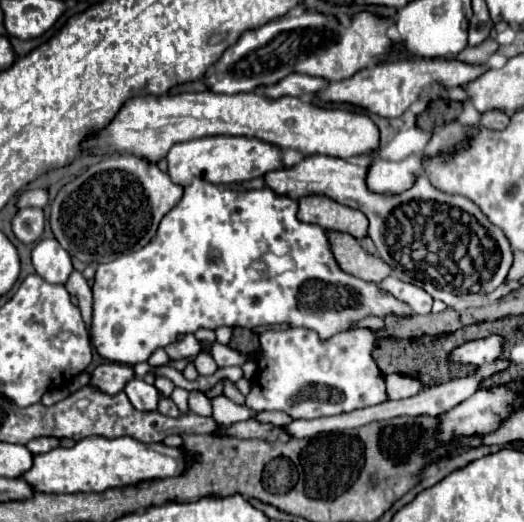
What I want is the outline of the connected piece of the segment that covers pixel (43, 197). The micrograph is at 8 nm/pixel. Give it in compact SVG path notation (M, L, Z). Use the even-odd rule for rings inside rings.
M25 190L19 194L19 200L17 200L17 208L29 208L29 206L37 206L37 208L43 208L45 204L49 202L49 194L47 190Z

